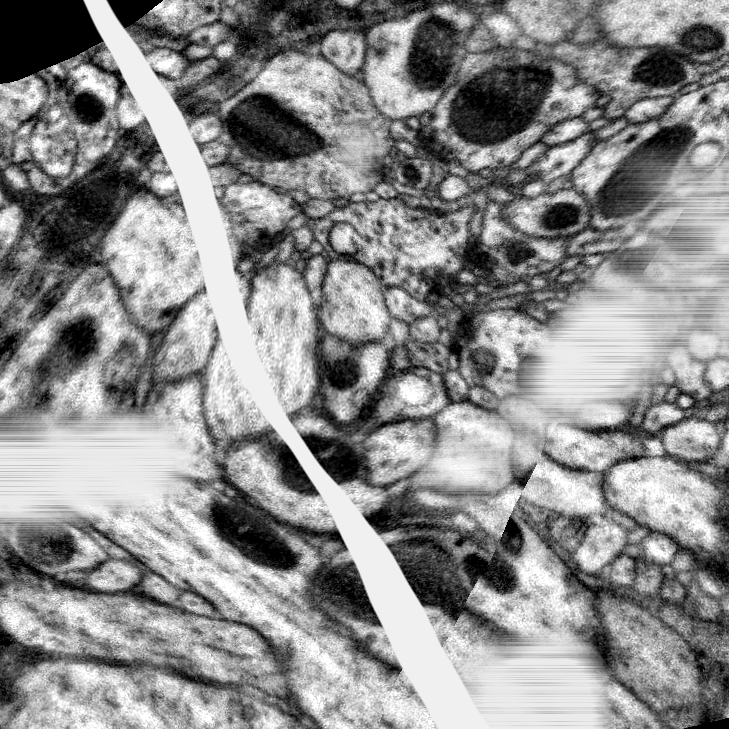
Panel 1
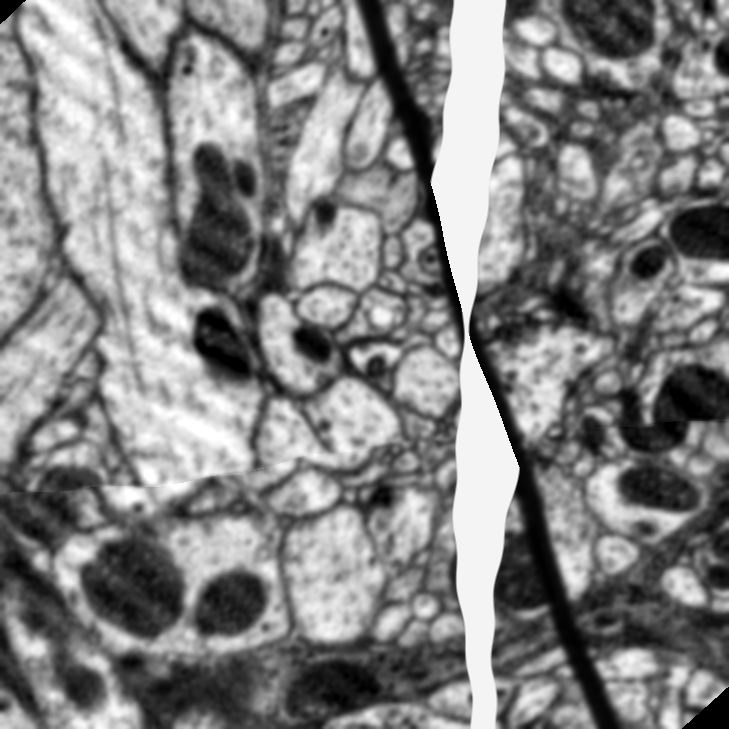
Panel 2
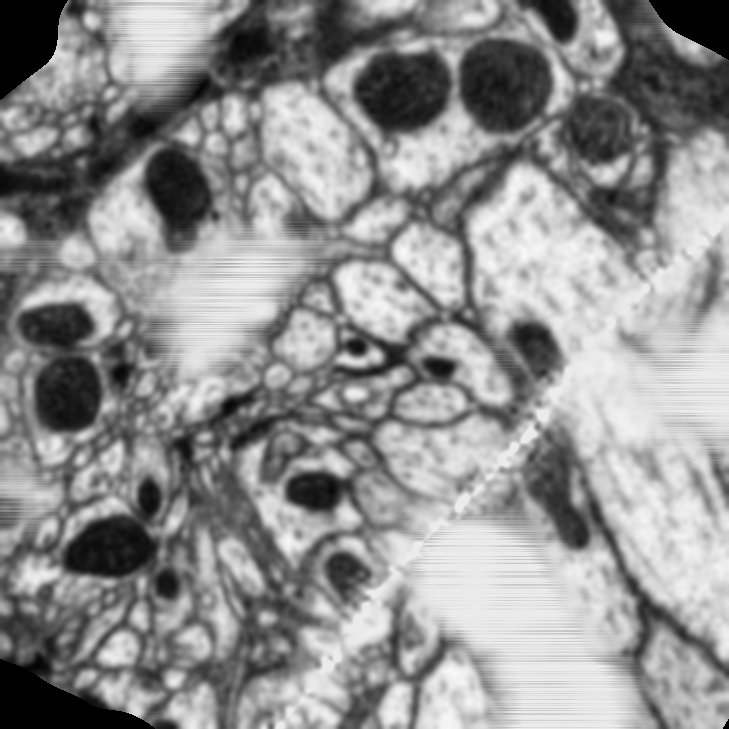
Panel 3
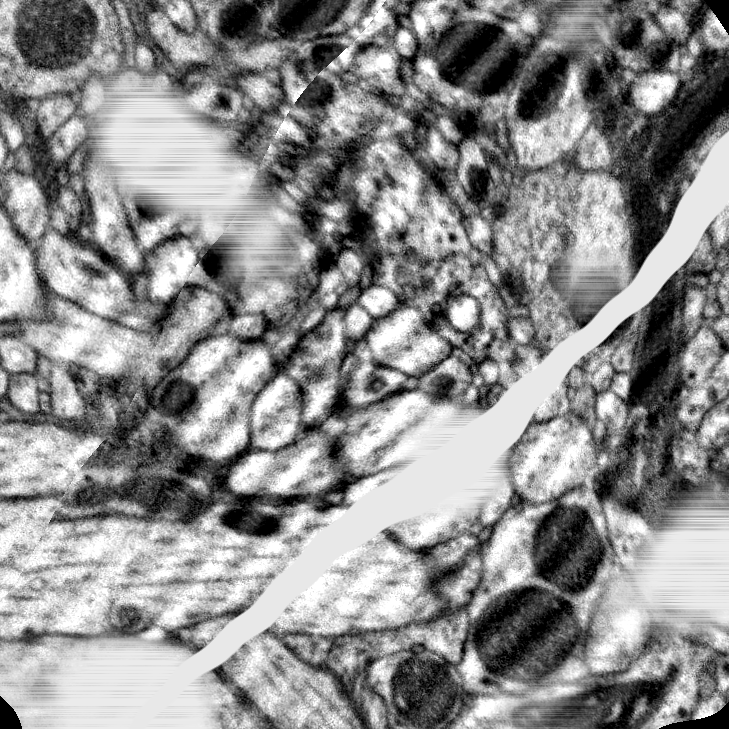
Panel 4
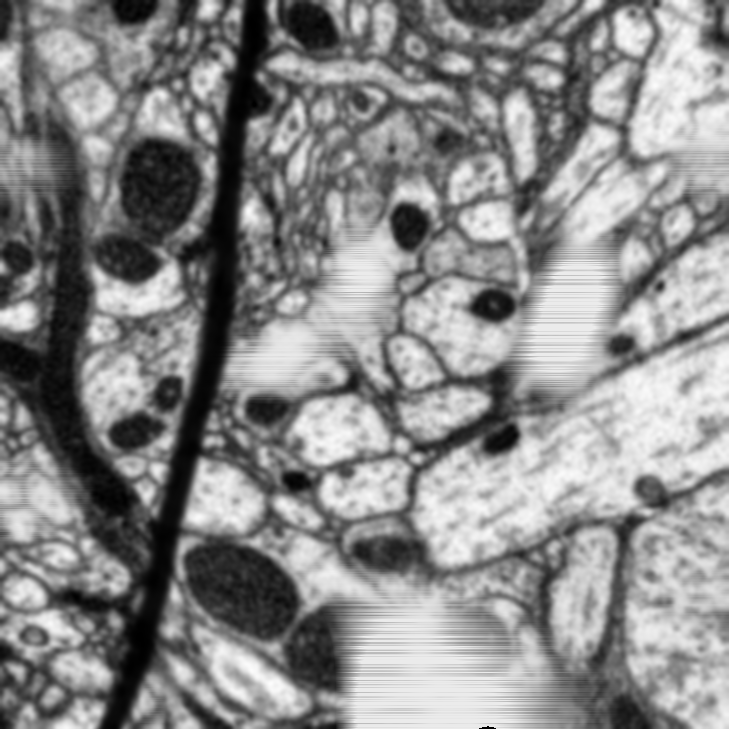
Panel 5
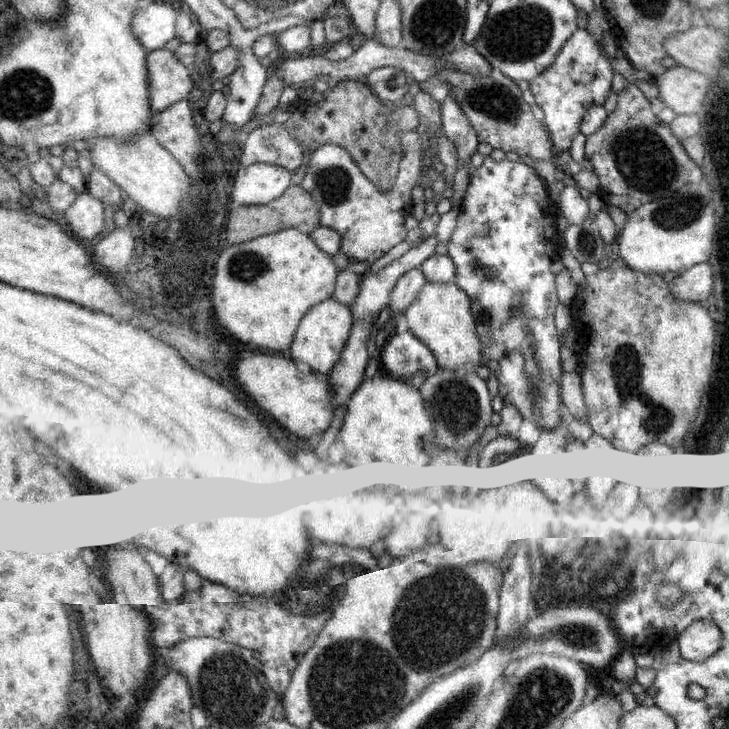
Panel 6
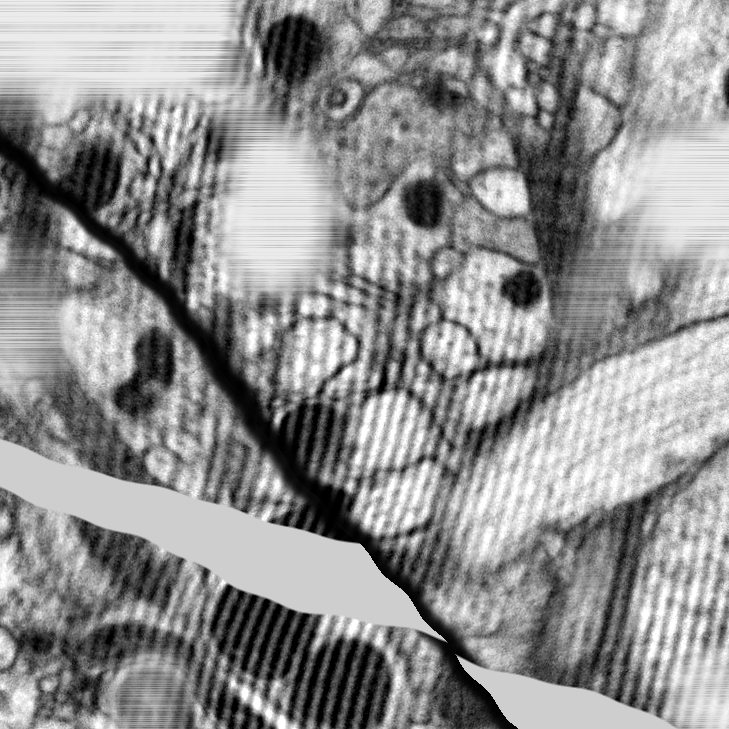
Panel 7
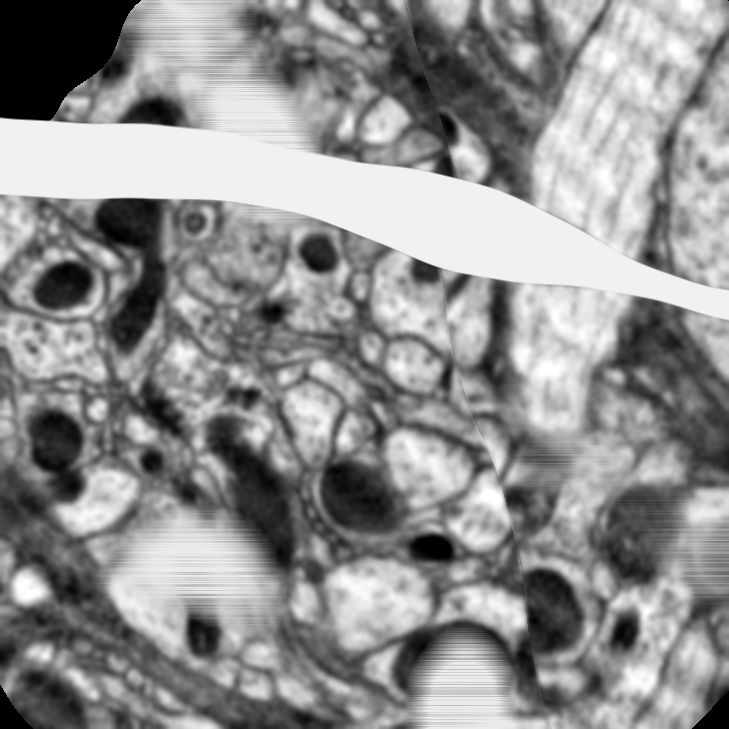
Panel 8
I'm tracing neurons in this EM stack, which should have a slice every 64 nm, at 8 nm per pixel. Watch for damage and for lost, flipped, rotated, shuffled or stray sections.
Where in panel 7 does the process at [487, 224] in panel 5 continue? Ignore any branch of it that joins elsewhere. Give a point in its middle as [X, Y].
[501, 192]

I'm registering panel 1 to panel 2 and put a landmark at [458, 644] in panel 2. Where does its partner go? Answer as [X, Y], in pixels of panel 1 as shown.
[195, 120]

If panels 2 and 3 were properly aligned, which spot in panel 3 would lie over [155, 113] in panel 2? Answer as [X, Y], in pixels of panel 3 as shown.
[630, 555]

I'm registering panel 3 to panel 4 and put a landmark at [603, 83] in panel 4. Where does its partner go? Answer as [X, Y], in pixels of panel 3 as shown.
[31, 273]

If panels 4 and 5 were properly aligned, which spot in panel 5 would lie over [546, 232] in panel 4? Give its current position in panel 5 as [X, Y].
[171, 351]

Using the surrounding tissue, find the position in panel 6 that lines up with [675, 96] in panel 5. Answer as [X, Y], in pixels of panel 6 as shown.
[118, 88]

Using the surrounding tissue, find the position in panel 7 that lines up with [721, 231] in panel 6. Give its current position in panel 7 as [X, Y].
[45, 213]

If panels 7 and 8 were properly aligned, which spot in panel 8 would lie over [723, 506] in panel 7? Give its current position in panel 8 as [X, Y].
[708, 213]

